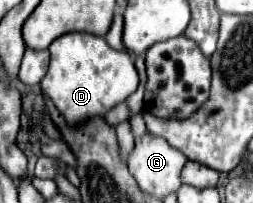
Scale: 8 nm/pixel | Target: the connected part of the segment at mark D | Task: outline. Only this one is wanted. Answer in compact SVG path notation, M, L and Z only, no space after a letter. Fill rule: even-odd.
M67 33L49 45L49 53L51 63L41 81L41 91L53 101L71 127L91 117L103 117L105 111L125 101L139 85L133 57L111 49L103 37L89 33Z

